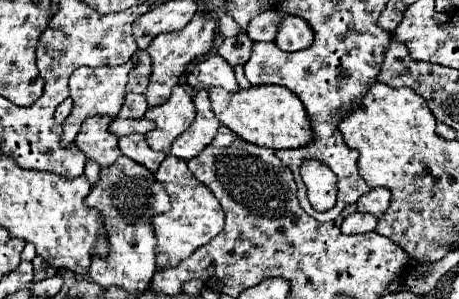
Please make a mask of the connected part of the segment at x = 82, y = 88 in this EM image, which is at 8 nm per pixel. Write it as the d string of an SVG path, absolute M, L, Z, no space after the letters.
M132 61L118 65L118 67L78 67L72 77L70 77L70 97L74 101L74 109L72 113L66 117L66 121L62 123L62 147L72 145L76 133L80 131L80 125L88 119L88 117L96 117L96 115L108 115L108 117L116 117L120 107L122 107L122 99L124 99L124 87L128 81L128 73L134 67Z

